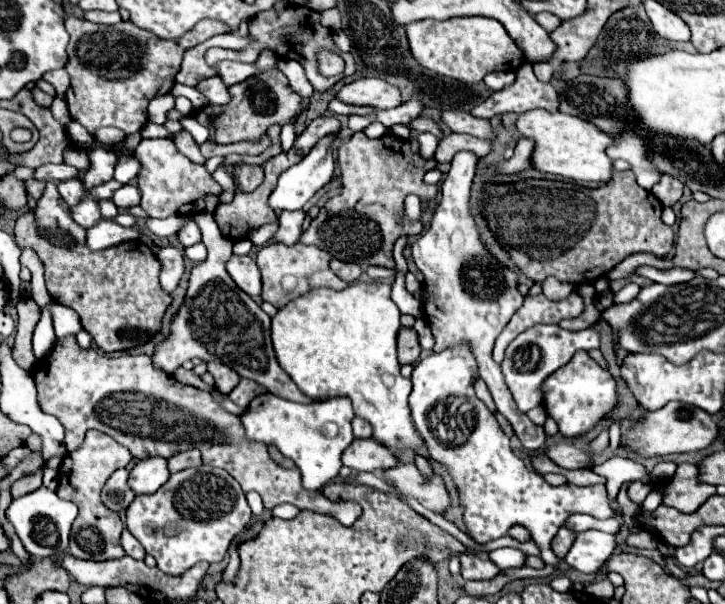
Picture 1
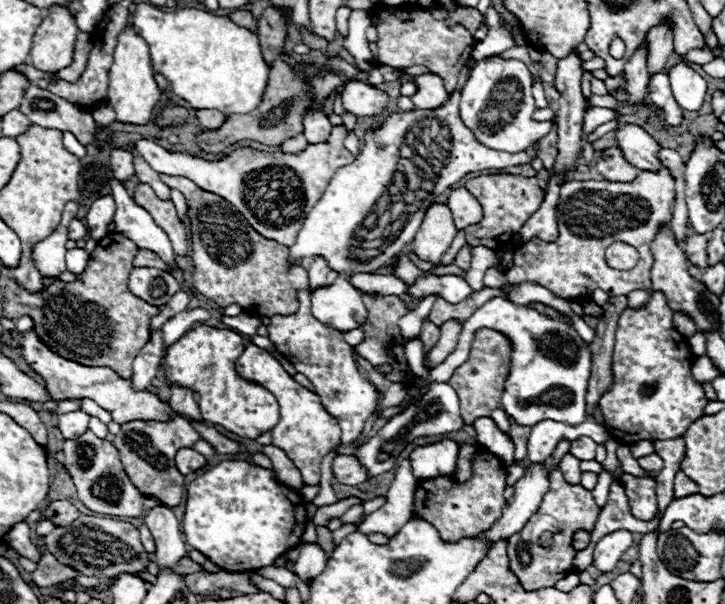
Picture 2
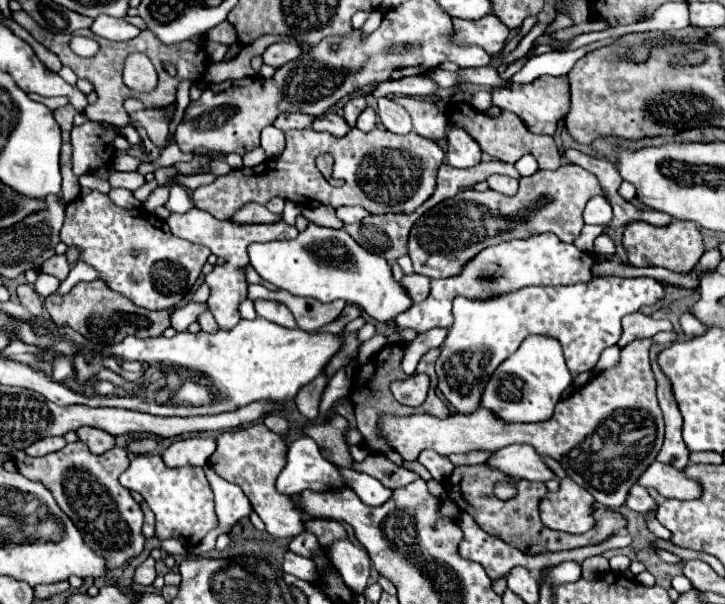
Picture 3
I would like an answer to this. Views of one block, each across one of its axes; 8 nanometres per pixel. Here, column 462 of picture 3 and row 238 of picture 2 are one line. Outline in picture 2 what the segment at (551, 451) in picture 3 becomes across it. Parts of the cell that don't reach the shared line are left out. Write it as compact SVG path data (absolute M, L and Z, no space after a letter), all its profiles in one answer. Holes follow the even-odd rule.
M434 202L426 210L420 230L408 248L412 252L416 252L416 256L420 260L436 264L436 262L440 262L442 254L450 248L456 232L458 230L452 222L452 212L448 210L448 206Z

